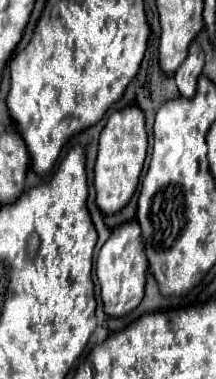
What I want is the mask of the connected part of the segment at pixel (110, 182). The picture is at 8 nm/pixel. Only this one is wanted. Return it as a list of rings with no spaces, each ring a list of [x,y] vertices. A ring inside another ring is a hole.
[[[127,106],[115,114],[111,114],[109,122],[101,130],[99,138],[99,154],[95,164],[95,190],[97,190],[97,206],[103,214],[119,212],[129,198],[133,196],[139,176],[143,170],[147,154],[147,132],[145,132],[145,112],[139,106]]]

